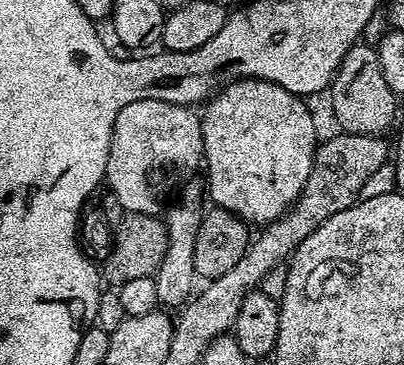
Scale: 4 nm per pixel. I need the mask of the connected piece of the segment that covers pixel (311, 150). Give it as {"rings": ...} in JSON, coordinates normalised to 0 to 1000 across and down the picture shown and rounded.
{"rings":[[[584,219],[545,244],[532,263],[512,277],[510,293],[500,307],[495,342],[500,345],[500,367],[505,370],[505,436],[502,447],[515,449],[515,515],[510,504],[510,537],[527,551],[522,553],[537,570],[554,570],[564,581],[574,581],[582,592],[599,603],[614,605],[624,619],[651,619],[671,611],[673,603],[691,600],[705,581],[720,570],[723,559],[748,532],[748,521],[757,510],[757,488],[767,488],[767,466],[772,447],[782,430],[787,403],[787,381],[782,384],[782,329],[772,321],[772,307],[760,296],[755,277],[740,263],[718,258],[718,247],[698,247],[698,236],[688,236],[678,225],[658,225],[656,219]]]}

